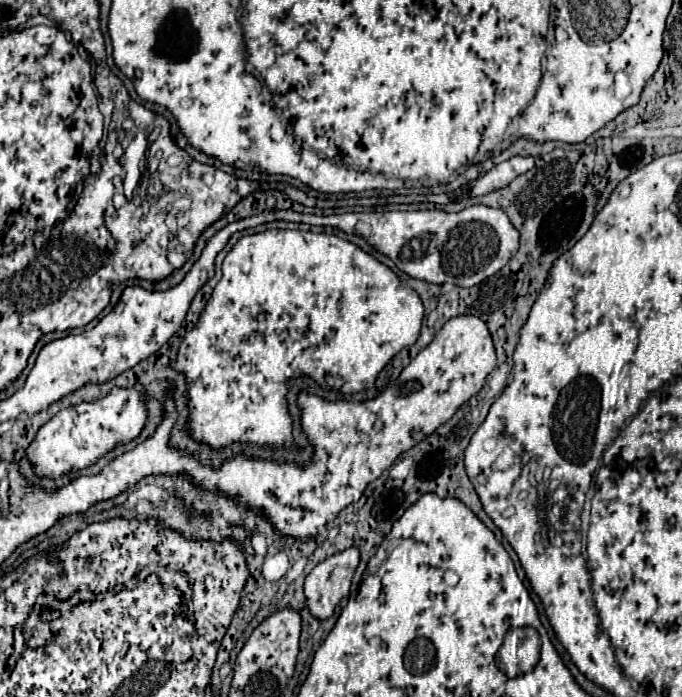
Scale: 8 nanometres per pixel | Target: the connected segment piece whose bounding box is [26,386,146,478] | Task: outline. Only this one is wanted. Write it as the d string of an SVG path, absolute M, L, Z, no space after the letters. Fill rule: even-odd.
M140 386L130 390L114 388L108 396L100 398L94 404L78 404L60 410L50 422L46 422L36 440L28 446L26 454L34 464L38 476L58 478L70 470L80 470L92 466L102 454L112 450L116 444L126 444L134 440L146 424L146 410L142 406Z

